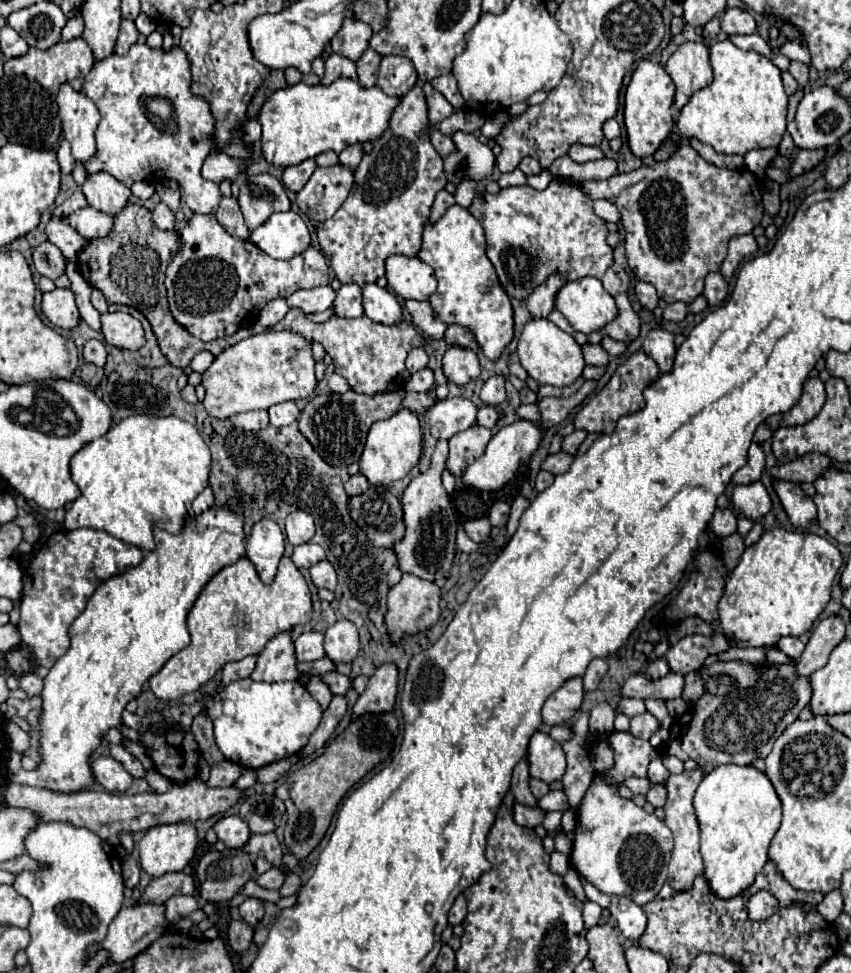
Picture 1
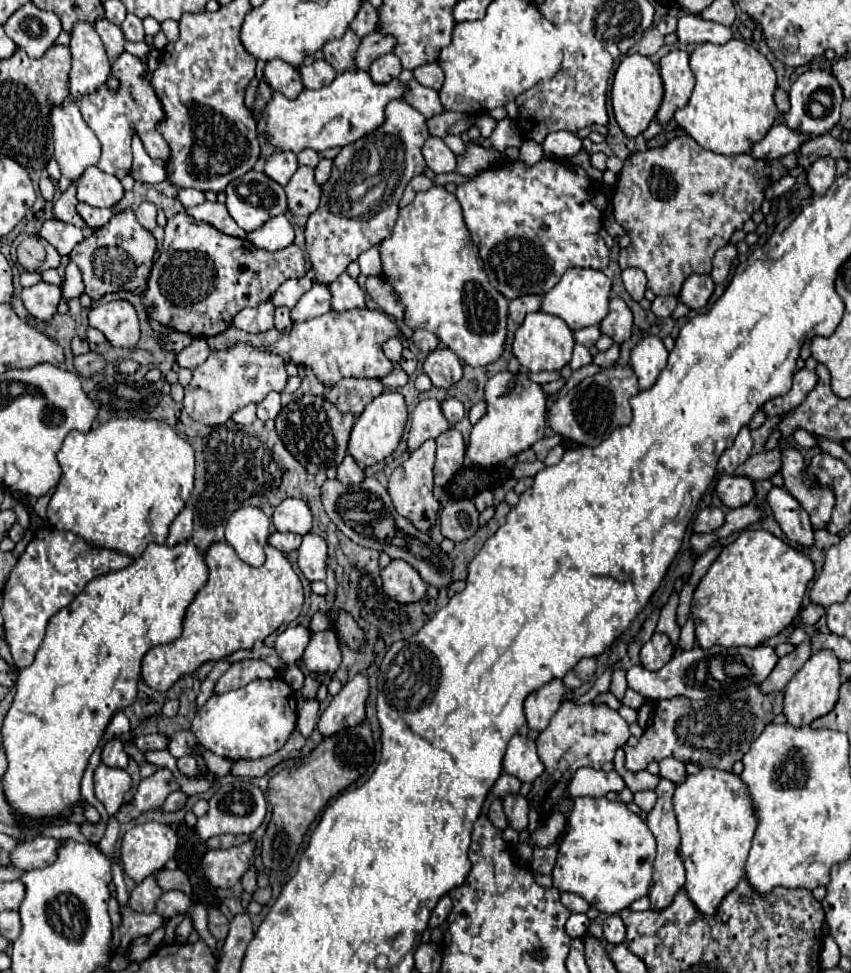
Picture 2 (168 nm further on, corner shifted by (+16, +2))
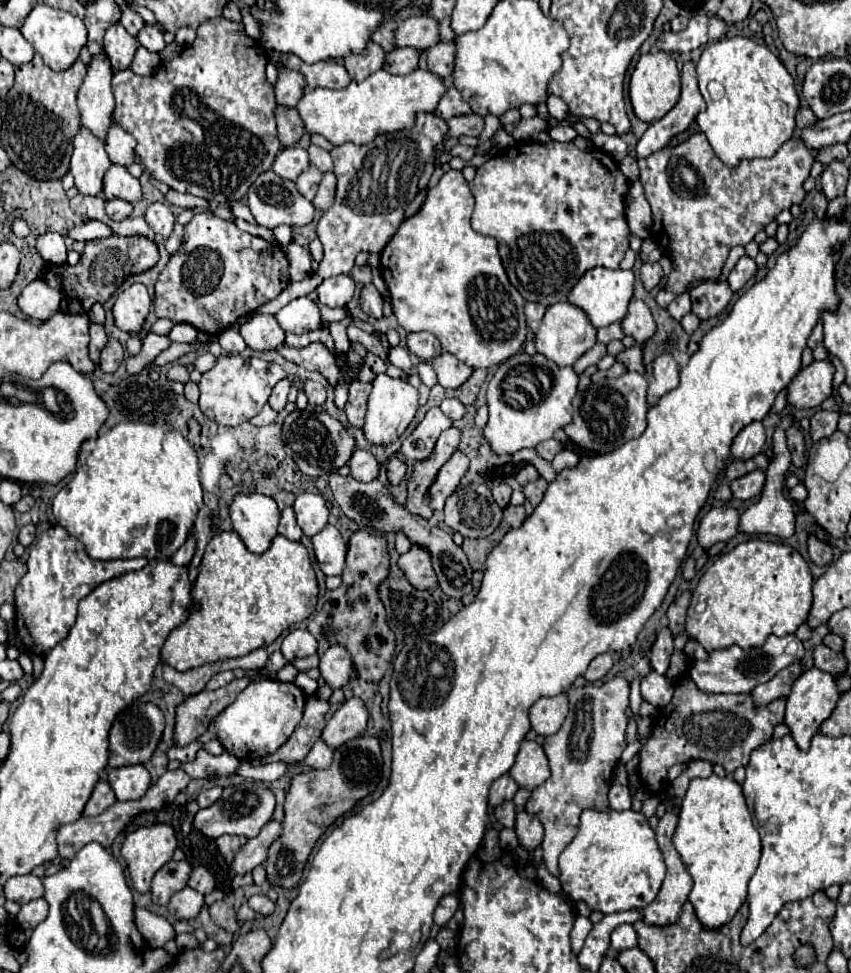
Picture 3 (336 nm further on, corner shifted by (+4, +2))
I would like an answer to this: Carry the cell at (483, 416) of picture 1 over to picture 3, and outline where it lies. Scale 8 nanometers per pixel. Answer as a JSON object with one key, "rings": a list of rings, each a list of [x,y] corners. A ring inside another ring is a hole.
{"rings":[[[444,399],[442,403],[440,403],[440,409],[442,409],[442,413],[446,415],[446,417],[450,417],[452,421],[456,421],[456,419],[460,419],[462,415],[464,415],[464,405],[458,401],[458,399]]]}

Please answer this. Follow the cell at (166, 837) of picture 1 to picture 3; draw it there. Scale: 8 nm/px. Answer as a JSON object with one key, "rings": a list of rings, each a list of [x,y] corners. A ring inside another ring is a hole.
{"rings":[[[170,825],[140,827],[126,835],[120,855],[128,865],[132,887],[138,893],[150,891],[150,881],[154,873],[172,859],[176,851],[176,837]]]}

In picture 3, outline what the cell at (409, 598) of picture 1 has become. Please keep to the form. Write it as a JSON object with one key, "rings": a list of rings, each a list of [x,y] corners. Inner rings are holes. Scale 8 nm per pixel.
{"rings":[[[412,545],[408,553],[400,555],[398,567],[404,571],[404,575],[414,587],[428,589],[436,585],[436,573],[432,569],[430,553],[420,545]]]}

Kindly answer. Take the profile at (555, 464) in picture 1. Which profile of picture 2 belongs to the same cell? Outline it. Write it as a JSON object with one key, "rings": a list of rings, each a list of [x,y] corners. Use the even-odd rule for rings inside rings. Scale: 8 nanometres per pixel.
{"rings":[[[532,461],[532,463],[518,463],[514,467],[514,479],[522,479],[522,477],[534,477],[538,471],[546,469],[546,465],[542,461]]]}

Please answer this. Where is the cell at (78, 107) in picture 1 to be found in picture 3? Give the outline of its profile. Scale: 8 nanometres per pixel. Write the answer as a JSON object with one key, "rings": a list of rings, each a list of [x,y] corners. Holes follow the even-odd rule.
{"rings":[[[82,127],[74,137],[74,153],[70,163],[78,191],[82,195],[100,195],[102,179],[110,165],[112,163],[104,151],[104,143],[100,143],[100,139]]]}

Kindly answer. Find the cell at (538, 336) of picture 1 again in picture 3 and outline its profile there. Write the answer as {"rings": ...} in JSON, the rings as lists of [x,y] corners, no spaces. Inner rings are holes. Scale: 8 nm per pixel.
{"rings":[[[560,301],[548,307],[536,333],[536,351],[552,359],[560,367],[574,365],[590,347],[594,347],[594,343],[596,343],[596,327],[590,323],[588,315],[580,307],[568,301]]]}

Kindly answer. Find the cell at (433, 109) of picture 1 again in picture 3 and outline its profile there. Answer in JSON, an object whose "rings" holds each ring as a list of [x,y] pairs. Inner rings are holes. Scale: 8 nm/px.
{"rings":[[[450,85],[448,87],[448,91],[446,91],[446,95],[440,99],[440,103],[438,103],[438,109],[434,111],[438,117],[442,117],[442,119],[452,119],[452,117],[456,117],[456,115],[468,115],[468,113],[472,113],[472,109],[470,109],[470,105],[462,99],[462,95],[458,93],[458,89],[454,87],[454,85]]]}

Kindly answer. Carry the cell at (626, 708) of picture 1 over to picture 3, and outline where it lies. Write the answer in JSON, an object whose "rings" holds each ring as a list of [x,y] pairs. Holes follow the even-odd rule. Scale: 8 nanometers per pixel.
{"rings":[[[650,671],[640,683],[640,691],[642,691],[642,697],[646,701],[650,701],[652,705],[664,707],[672,699],[674,683],[670,679],[666,679],[664,675],[658,675],[656,671]]]}

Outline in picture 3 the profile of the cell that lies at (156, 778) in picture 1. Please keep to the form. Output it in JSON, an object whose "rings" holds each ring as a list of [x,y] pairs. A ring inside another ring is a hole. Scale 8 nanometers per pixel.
{"rings":[[[200,749],[196,753],[196,761],[194,763],[178,763],[178,761],[170,761],[170,769],[176,767],[184,767],[192,779],[202,779],[202,777],[232,777],[236,775],[238,767],[240,767],[240,759],[234,757],[232,753],[224,751],[222,755],[210,755],[204,749]]]}

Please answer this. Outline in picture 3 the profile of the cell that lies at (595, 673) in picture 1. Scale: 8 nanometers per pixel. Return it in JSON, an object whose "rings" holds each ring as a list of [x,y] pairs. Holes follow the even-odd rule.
{"rings":[[[602,653],[596,659],[592,659],[592,663],[588,665],[584,677],[586,677],[586,681],[594,683],[594,681],[602,679],[610,671],[610,667],[612,667],[612,655],[610,653]]]}

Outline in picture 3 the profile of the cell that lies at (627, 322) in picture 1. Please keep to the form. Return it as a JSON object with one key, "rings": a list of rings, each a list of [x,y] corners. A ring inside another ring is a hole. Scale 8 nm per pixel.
{"rings":[[[632,299],[628,307],[628,315],[622,321],[622,329],[626,335],[634,337],[638,343],[648,341],[656,333],[656,321],[648,305],[640,299]]]}

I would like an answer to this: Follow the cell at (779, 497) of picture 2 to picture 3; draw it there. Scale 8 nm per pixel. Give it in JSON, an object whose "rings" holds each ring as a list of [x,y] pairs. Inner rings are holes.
{"rings":[[[810,537],[810,539],[808,539],[808,553],[810,553],[812,563],[816,563],[818,567],[826,567],[826,565],[830,565],[832,559],[834,559],[832,547],[830,547],[828,543],[818,541],[816,537]]]}

